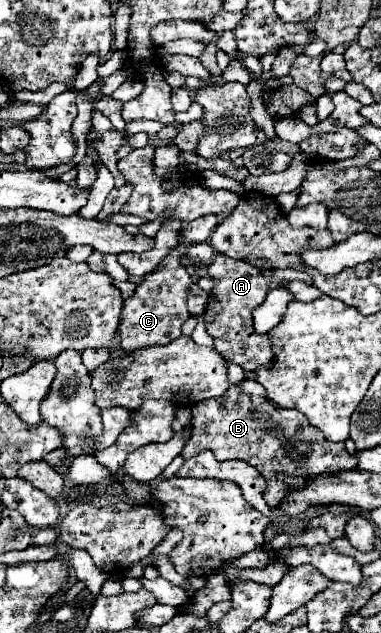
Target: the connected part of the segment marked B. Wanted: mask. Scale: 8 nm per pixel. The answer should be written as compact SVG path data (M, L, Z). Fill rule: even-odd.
M252 379L242 381L242 385L238 385L238 389L228 389L222 397L198 401L198 405L194 405L192 437L182 451L184 461L188 461L190 457L198 455L204 449L210 449L218 461L238 459L238 461L246 461L248 465L258 469L258 473L266 479L266 485L268 485L266 503L270 507L276 507L280 497L284 497L284 493L286 493L286 485L278 479L278 473L286 473L292 477L316 477L322 473L338 473L338 471L346 471L346 469L356 469L356 459L346 451L344 443L326 441L322 431L314 429L314 425L310 425L306 415L302 415L300 411L282 409L282 407L274 405L274 401L268 399L266 389L262 385L258 385L258 381L252 381Z

